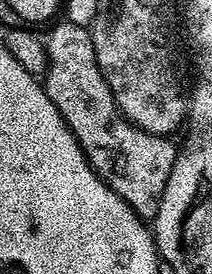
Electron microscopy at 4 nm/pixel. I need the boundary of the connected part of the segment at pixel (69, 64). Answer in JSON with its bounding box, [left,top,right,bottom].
[42,20,176,219]

